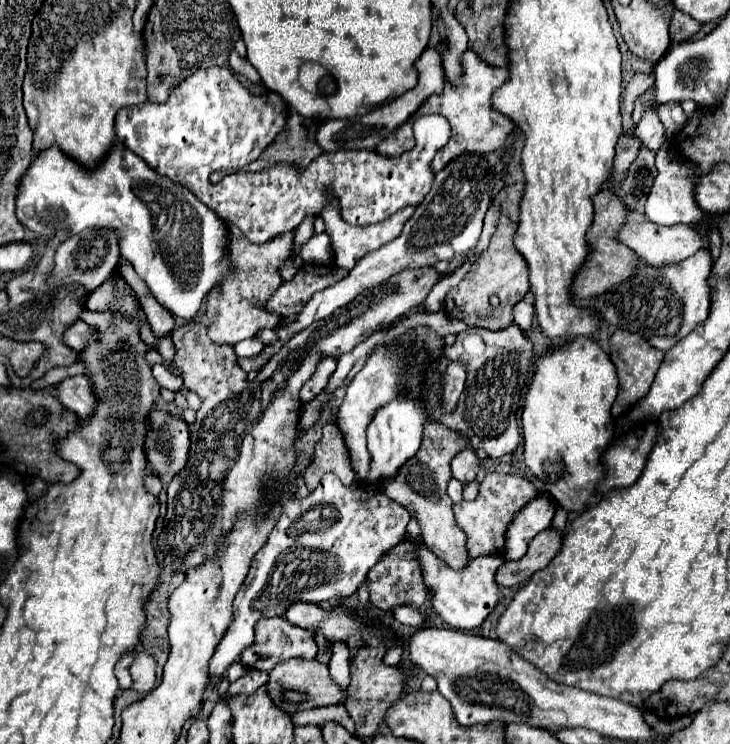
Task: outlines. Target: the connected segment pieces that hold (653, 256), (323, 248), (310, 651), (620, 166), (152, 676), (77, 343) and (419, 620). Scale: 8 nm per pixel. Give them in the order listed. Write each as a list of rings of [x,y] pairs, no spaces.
[[[630,212],[626,226],[620,230],[618,240],[622,244],[626,244],[628,248],[632,248],[634,252],[638,252],[638,256],[652,268],[662,268],[666,264],[678,264],[688,256],[694,256],[698,250],[708,248],[710,246],[710,232],[702,234],[698,230],[694,230],[688,224],[674,224],[674,226],[660,226],[648,220],[646,214],[640,212]]]
[[[316,234],[302,248],[304,264],[328,264],[332,260],[332,242],[328,234]]]
[[[268,618],[268,620],[260,620],[256,624],[256,640],[248,650],[242,652],[240,660],[242,660],[242,664],[246,664],[250,668],[270,672],[278,662],[284,662],[290,658],[314,660],[316,654],[318,654],[318,644],[316,644],[312,632],[308,634],[302,628],[296,628],[286,618]]]
[[[622,134],[616,144],[616,160],[614,160],[614,178],[618,182],[624,180],[628,166],[634,162],[640,148],[640,140],[632,134]]]
[[[140,652],[136,656],[136,662],[130,668],[132,668],[130,674],[134,680],[132,688],[136,692],[148,692],[154,688],[154,684],[156,684],[156,662],[152,660],[152,656]]]
[[[82,320],[74,322],[74,324],[68,328],[68,332],[64,334],[64,342],[66,342],[70,348],[78,350],[78,352],[82,352],[84,348],[88,348],[88,344],[92,344],[94,338],[96,338],[96,330],[94,330],[92,326],[88,326],[86,322],[82,322]]]
[[[400,606],[400,608],[394,608],[394,616],[400,624],[406,624],[406,626],[412,626],[412,628],[418,628],[424,624],[424,616],[414,610],[412,606]]]

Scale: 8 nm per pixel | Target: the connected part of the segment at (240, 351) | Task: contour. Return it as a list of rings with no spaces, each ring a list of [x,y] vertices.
[[[248,338],[248,340],[242,340],[240,344],[236,344],[236,346],[234,346],[234,350],[236,350],[236,356],[238,356],[238,358],[256,356],[262,348],[264,348],[264,344],[262,344],[258,338]]]

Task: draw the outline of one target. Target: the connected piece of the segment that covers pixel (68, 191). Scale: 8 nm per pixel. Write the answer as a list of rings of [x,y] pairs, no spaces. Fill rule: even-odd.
[[[120,142],[114,146],[108,160],[96,168],[96,172],[84,172],[84,168],[76,168],[76,162],[68,160],[60,148],[48,148],[48,152],[40,152],[20,182],[16,196],[16,216],[22,226],[44,236],[50,236],[60,228],[70,228],[72,234],[78,234],[86,228],[106,228],[116,232],[122,256],[130,260],[138,276],[146,280],[154,298],[166,310],[184,320],[194,318],[204,296],[214,286],[218,286],[224,276],[234,272],[228,250],[228,228],[216,216],[216,212],[204,206],[190,190],[184,190],[184,186],[160,178],[144,160],[140,160]]]

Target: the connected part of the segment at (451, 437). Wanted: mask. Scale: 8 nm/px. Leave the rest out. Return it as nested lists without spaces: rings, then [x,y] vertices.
[[[426,422],[422,446],[416,452],[416,456],[410,458],[406,464],[402,464],[396,476],[392,476],[390,480],[384,480],[378,486],[388,498],[402,504],[410,512],[410,516],[418,520],[424,544],[452,568],[464,568],[464,564],[468,562],[468,554],[464,546],[466,536],[454,522],[454,516],[452,516],[454,502],[448,498],[446,486],[448,486],[448,480],[452,478],[450,460],[468,446],[470,446],[468,436],[462,436],[460,432],[454,432],[444,424]]]

